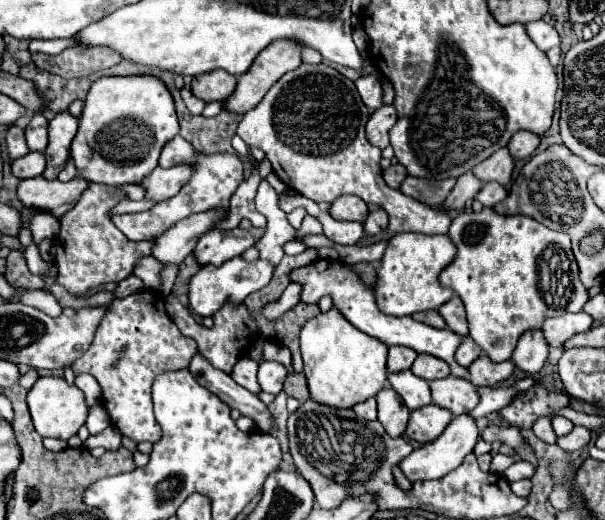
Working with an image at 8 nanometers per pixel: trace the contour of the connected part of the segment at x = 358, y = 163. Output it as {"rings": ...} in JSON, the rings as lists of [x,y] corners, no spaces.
{"rings":[[[303,63],[295,71],[285,73],[261,103],[243,115],[237,125],[237,135],[249,147],[263,149],[275,175],[289,189],[315,203],[333,203],[341,195],[357,195],[365,203],[375,203],[385,209],[389,215],[389,231],[385,231],[381,239],[401,231],[419,231],[425,235],[447,233],[451,217],[445,211],[419,203],[385,183],[379,165],[381,149],[373,147],[365,137],[367,119],[369,111],[351,79],[325,63]]]}

